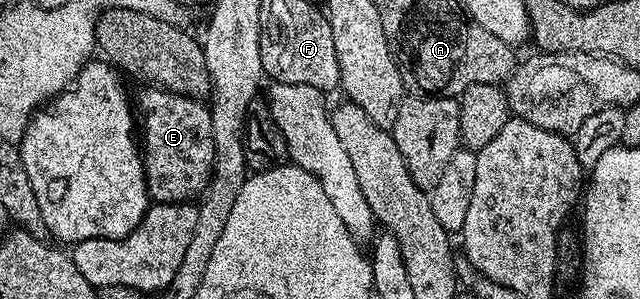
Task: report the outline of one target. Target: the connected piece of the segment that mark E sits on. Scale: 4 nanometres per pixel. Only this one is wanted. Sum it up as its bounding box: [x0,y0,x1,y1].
[136,88,214,203]

